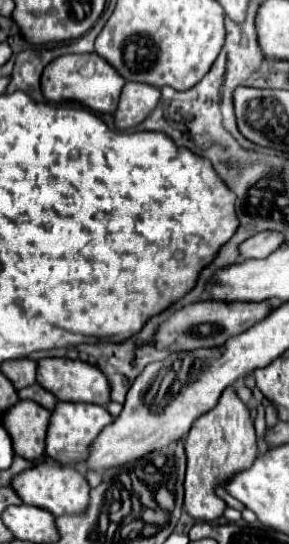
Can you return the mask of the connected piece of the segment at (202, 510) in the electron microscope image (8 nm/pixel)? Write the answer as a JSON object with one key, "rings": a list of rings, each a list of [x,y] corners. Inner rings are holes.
{"rings":[[[229,387],[221,395],[219,403],[201,415],[185,437],[187,451],[187,477],[185,477],[185,511],[195,521],[215,521],[225,511],[225,501],[217,497],[215,489],[223,487],[225,481],[231,481],[237,473],[249,469],[257,459],[257,443],[255,443],[255,427],[249,415],[247,405],[237,397],[237,393]]]}

